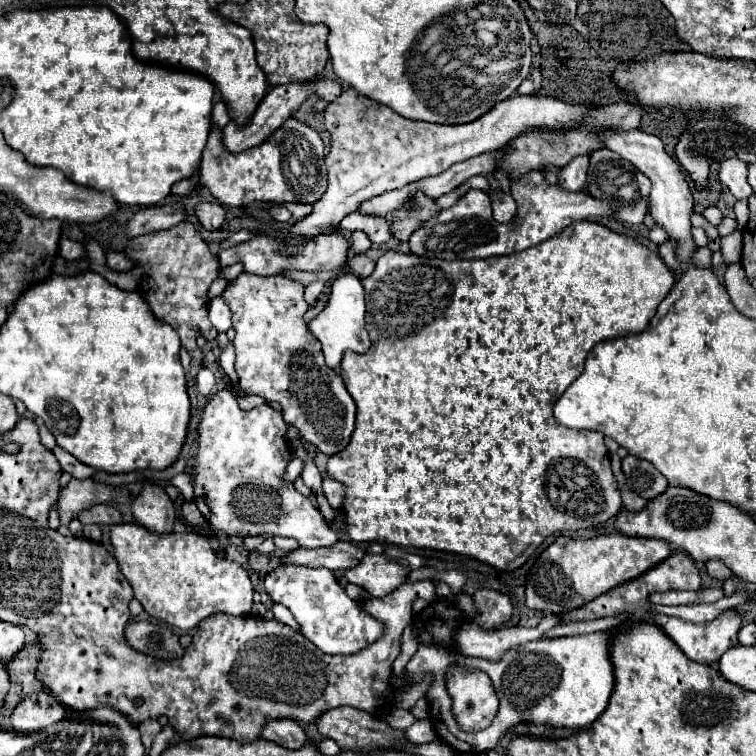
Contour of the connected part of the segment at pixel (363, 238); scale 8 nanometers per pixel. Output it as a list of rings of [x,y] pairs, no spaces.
[[[365,232],[353,234],[353,236],[351,236],[351,244],[353,244],[355,252],[365,252],[365,250],[371,248],[371,240],[369,240],[369,236],[367,236]]]

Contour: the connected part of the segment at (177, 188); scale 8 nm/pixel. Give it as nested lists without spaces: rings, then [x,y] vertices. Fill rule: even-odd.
[[[181,180],[181,182],[177,182],[173,188],[171,188],[171,194],[175,194],[175,196],[187,196],[187,194],[191,194],[191,190],[193,190],[193,186],[197,184],[197,180]]]

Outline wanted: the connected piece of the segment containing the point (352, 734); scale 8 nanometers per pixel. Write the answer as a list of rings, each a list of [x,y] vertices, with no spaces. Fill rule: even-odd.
[[[349,706],[323,712],[315,726],[319,734],[333,738],[343,750],[369,752],[371,748],[393,748],[395,740],[405,740],[403,732],[393,730],[387,722]]]

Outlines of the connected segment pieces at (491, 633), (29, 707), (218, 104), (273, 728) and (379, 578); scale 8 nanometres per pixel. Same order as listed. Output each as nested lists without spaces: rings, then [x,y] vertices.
[[[557,615],[545,616],[537,628],[523,628],[523,626],[505,626],[497,630],[483,630],[473,624],[465,624],[459,628],[455,640],[457,640],[457,650],[463,656],[479,656],[485,660],[501,660],[509,650],[542,638],[549,629],[559,625],[560,620]]]
[[[29,694],[13,712],[13,728],[17,732],[33,732],[61,722],[67,716],[65,706],[51,694]]]
[[[219,92],[215,94],[213,100],[215,100],[215,104],[213,104],[213,122],[223,128],[227,122],[231,122],[231,112],[227,110],[227,104],[221,100]]]
[[[281,718],[281,720],[269,720],[265,728],[261,730],[261,738],[271,740],[285,748],[301,748],[309,738],[301,730],[301,726],[295,720]]]
[[[365,556],[361,564],[343,572],[349,582],[369,590],[377,598],[383,598],[387,592],[399,588],[407,574],[409,568],[387,560],[385,556]]]

